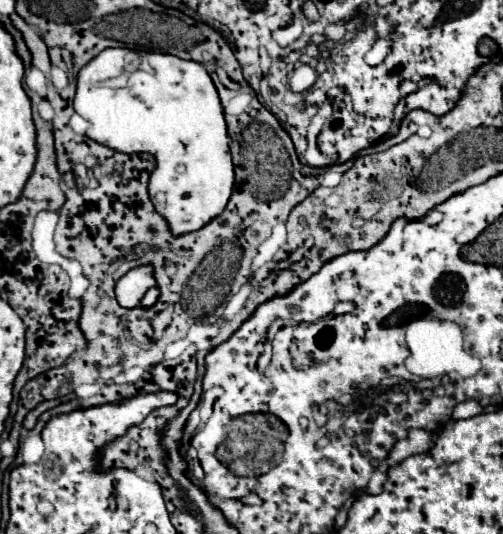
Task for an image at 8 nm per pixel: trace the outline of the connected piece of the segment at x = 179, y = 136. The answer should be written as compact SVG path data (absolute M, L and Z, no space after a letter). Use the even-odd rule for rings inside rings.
M106 48L102 50L96 58L92 58L78 74L78 86L76 86L76 96L74 96L74 110L88 122L88 130L86 130L86 136L98 144L104 144L116 152L148 152L156 158L156 168L150 176L150 196L152 196L152 202L156 206L156 210L168 220L170 228L172 228L172 234L174 236L180 236L184 232L192 232L192 230L198 230L202 228L204 224L208 224L212 218L216 218L218 214L222 214L222 210L226 208L230 196L232 196L232 188L234 188L234 164L232 164L232 156L230 156L230 136L226 132L226 122L224 122L224 112L222 112L222 106L220 106L220 98L218 98L218 92L216 92L216 86L212 82L212 78L208 76L206 68L198 62L192 62L192 60L182 60L182 58L176 58L176 56L170 56L170 54L152 54L150 61L150 53L140 55L136 53L149 53L149 52L136 52L128 48ZM127 54L127 59L131 57L131 60L135 60L140 57L143 63L130 74L127 78L127 71L124 70L124 56ZM162 192L164 194L164 202L156 202L156 194Z

